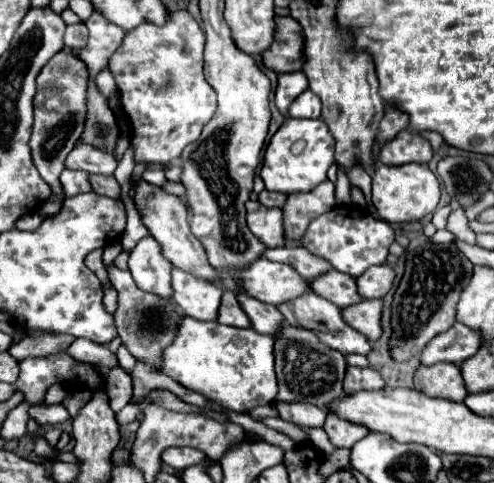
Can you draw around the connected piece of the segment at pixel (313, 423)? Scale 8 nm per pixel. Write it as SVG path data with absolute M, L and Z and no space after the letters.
M275 404L275 406L283 420L293 422L297 426L307 426L307 428L321 428L327 416L325 410L313 404Z

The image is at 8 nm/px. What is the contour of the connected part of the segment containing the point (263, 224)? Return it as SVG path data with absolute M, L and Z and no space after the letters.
M249 200L245 204L247 208L247 226L249 230L267 246L267 248L277 248L285 244L283 238L283 228L281 228L281 218L283 212L281 208L265 208L263 204Z

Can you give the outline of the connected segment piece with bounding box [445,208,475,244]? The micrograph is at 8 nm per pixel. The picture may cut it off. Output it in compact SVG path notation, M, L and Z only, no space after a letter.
M461 208L453 210L447 218L447 226L445 226L451 234L457 236L457 240L463 240L467 244L475 244L475 232L469 228L469 220L465 216L465 212Z

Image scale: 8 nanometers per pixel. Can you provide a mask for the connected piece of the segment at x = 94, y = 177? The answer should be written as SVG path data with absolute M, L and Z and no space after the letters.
M91 174L89 182L91 182L95 194L103 194L103 196L109 196L109 198L115 198L115 200L121 198L121 188L119 188L119 182L115 180L115 176Z

